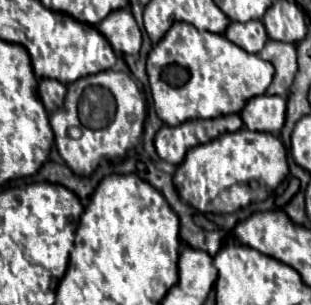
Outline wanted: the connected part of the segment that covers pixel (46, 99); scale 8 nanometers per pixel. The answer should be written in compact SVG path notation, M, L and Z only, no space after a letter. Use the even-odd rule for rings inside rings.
M41 79L39 81L39 97L41 97L41 101L49 113L53 113L57 107L63 105L65 93L67 93L67 89L59 81L53 81L53 79Z

